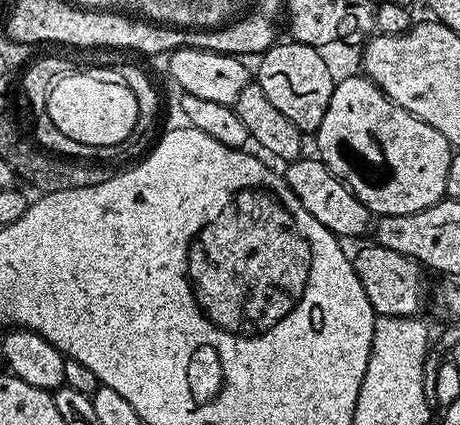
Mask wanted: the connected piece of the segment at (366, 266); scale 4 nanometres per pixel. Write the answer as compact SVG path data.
M369 243L354 253L352 266L377 317L416 317L419 314L419 309L424 305L426 276L426 270L420 262L406 255L398 255L398 251L390 251L390 247Z

